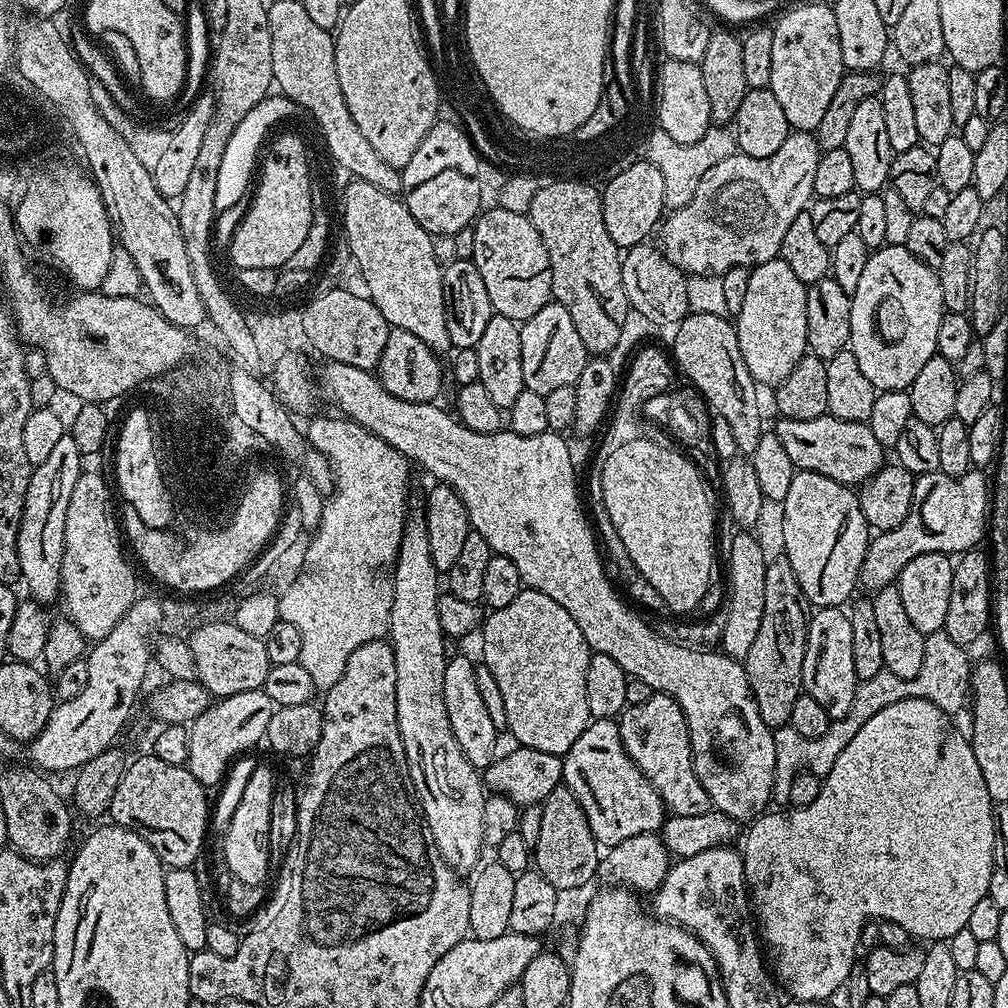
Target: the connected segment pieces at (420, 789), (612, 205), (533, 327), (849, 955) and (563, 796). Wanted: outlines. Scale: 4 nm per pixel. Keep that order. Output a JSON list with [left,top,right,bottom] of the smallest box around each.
[[388,519,486,874],[602,158,666,250],[520,302,590,394],[742,697,996,1001],[534,786,601,894]]

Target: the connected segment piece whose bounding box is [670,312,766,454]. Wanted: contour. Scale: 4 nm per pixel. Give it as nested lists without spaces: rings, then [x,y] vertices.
[[[689,312],[675,325],[674,332],[676,337],[672,340],[670,352],[675,367],[692,379],[689,380],[691,387],[703,396],[709,409],[726,418],[734,434],[737,453],[751,454],[758,446],[758,438],[762,438],[765,432],[766,424],[760,413],[760,396],[756,393],[758,385],[750,370],[746,370],[746,362],[742,362],[742,350],[738,350],[735,323],[728,316]]]

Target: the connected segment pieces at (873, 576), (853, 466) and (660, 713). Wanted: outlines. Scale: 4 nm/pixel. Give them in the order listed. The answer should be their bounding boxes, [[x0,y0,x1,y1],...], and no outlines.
[[859,470,990,594],[774,414,886,486],[618,692,713,816]]

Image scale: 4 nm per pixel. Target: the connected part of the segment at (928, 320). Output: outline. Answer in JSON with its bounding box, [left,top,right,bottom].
[848,244,946,392]

